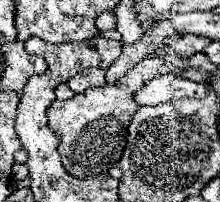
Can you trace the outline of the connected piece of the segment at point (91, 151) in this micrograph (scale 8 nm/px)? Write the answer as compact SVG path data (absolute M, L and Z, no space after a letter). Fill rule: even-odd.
M144 59L136 67L132 67L132 73L124 75L116 83L92 87L86 91L86 95L74 95L68 101L56 99L48 107L46 117L48 117L48 127L60 137L58 153L64 169L74 177L98 175L112 169L124 151L128 123L134 111L138 109L132 97L134 91L138 91L142 83L146 83L148 79L164 73L174 73L174 71L178 71L178 67L164 63L164 59Z

